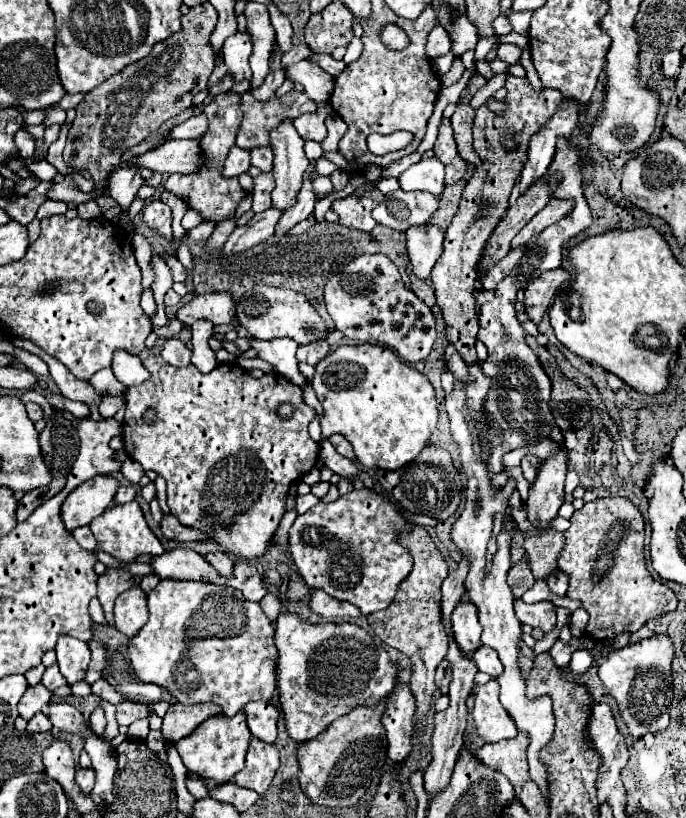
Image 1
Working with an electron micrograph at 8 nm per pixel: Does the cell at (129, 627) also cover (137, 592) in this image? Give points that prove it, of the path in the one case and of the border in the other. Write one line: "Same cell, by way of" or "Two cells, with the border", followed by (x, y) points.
Same cell, by way of (132, 627), (134, 614)

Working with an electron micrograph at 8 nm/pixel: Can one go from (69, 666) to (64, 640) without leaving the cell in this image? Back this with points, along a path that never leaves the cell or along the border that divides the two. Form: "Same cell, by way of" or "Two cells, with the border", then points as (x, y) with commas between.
Same cell, by way of (65, 662)

